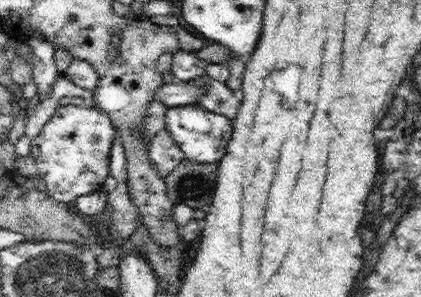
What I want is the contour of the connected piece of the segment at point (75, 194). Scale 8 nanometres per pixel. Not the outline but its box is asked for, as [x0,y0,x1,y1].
[30,104,115,206]

